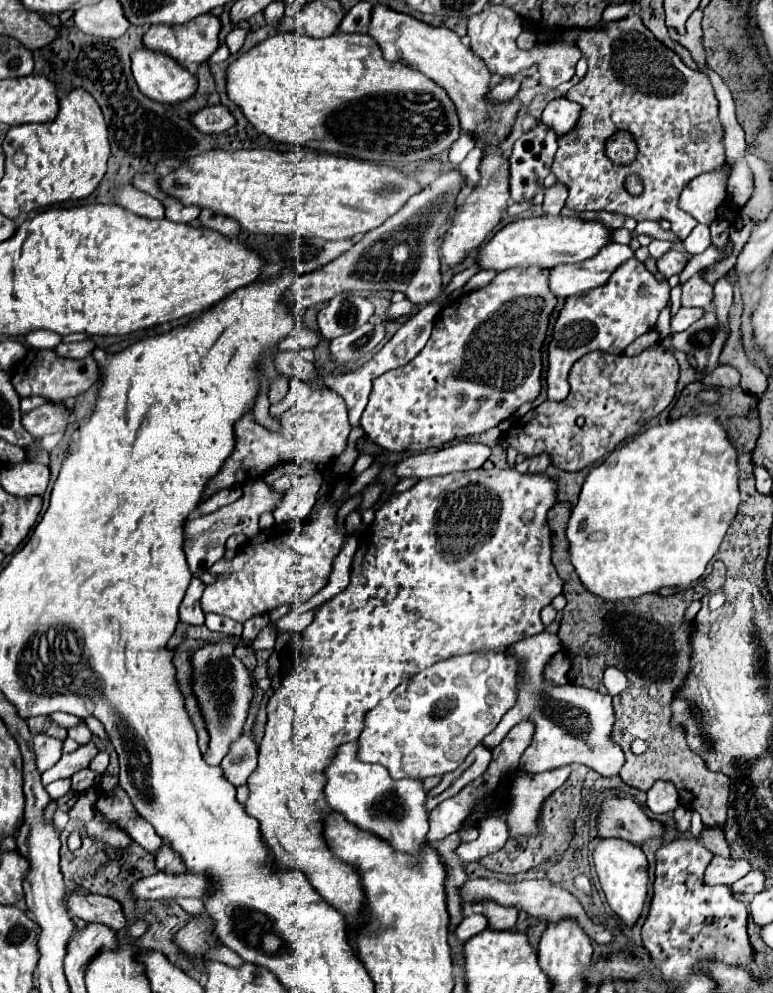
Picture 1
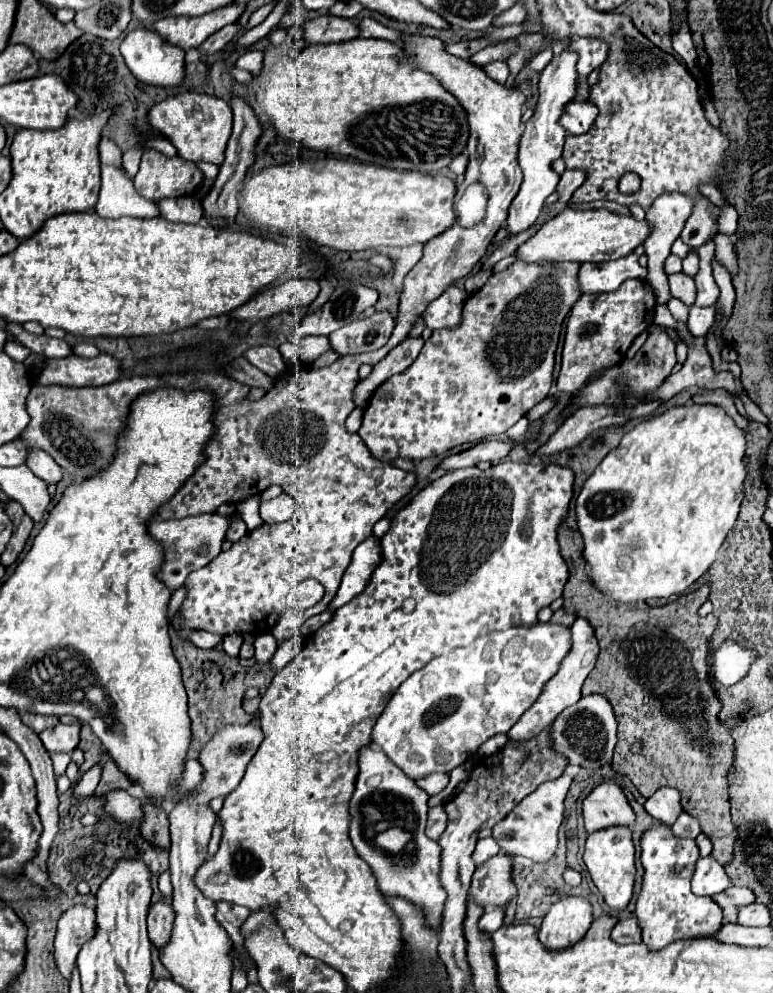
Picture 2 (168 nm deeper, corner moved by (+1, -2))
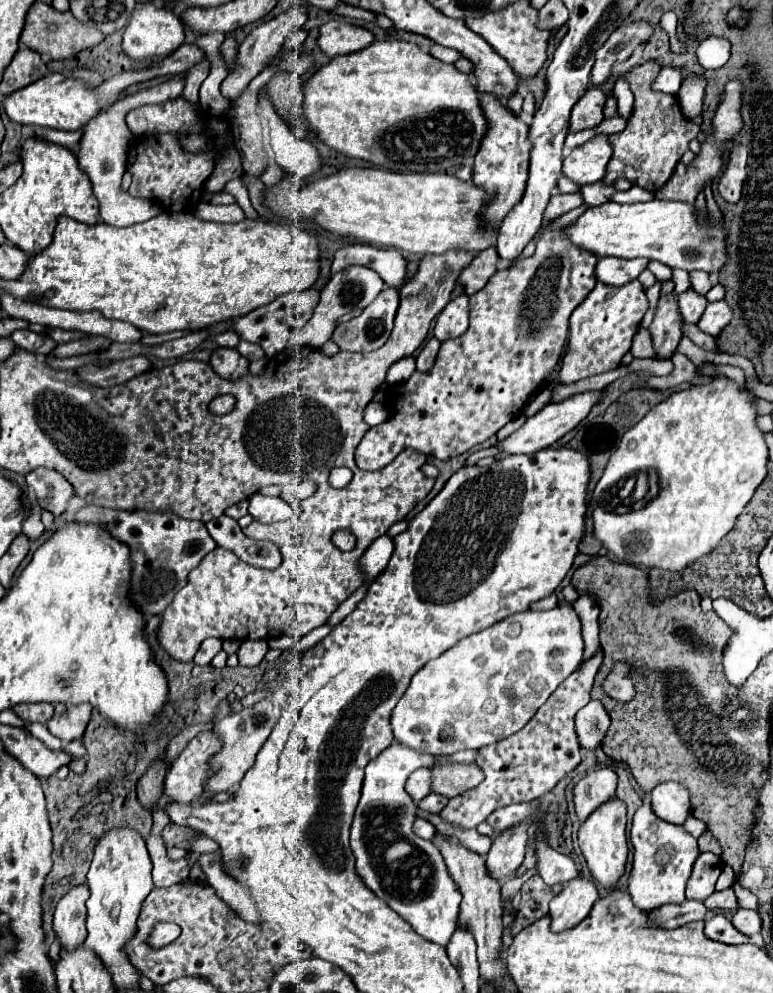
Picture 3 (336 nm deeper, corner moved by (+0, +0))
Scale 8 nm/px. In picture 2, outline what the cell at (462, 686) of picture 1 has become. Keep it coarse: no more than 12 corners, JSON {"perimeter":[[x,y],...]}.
{"perimeter":[[558,623],[436,657],[372,745],[408,777],[508,733],[570,649]]}

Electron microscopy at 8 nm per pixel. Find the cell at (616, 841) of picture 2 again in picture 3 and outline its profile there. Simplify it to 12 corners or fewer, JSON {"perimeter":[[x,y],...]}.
{"perimeter":[[599,805],[579,827],[591,875],[615,887],[627,863],[627,809]]}

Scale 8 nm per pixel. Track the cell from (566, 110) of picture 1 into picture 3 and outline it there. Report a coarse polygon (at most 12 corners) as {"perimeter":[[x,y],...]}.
{"perimeter":[[591,87],[571,111],[571,131],[603,121],[607,93]]}

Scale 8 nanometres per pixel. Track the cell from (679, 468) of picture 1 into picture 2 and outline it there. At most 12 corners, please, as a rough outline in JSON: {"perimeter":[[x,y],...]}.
{"perimeter":[[718,405],[638,423],[576,499],[618,603],[688,593],[744,497]]}

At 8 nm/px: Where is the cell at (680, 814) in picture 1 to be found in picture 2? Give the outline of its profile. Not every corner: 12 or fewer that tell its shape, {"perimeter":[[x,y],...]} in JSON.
{"perimeter":[[682,813],[670,829],[676,837],[700,833],[698,821]]}

